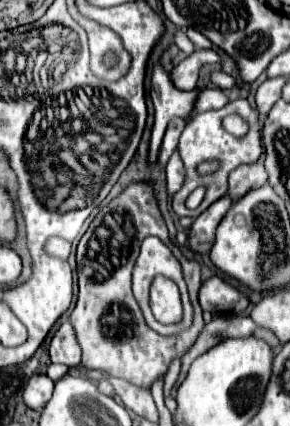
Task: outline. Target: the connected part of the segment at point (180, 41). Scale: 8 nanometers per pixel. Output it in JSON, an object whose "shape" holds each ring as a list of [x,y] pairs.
{"shape":[[[181,29],[175,31],[174,43],[184,54],[192,54],[192,52],[194,52],[194,44],[188,40],[188,36],[186,36],[186,33]]]}

